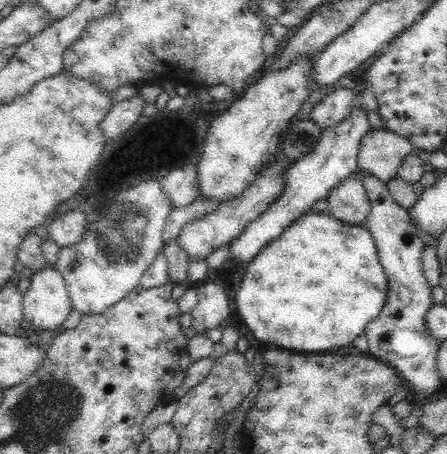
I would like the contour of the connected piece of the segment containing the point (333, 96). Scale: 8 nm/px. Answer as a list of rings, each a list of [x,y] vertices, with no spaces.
[[[336,87],[313,107],[309,115],[310,120],[322,131],[340,124],[350,114],[355,96],[354,92],[348,88]]]

